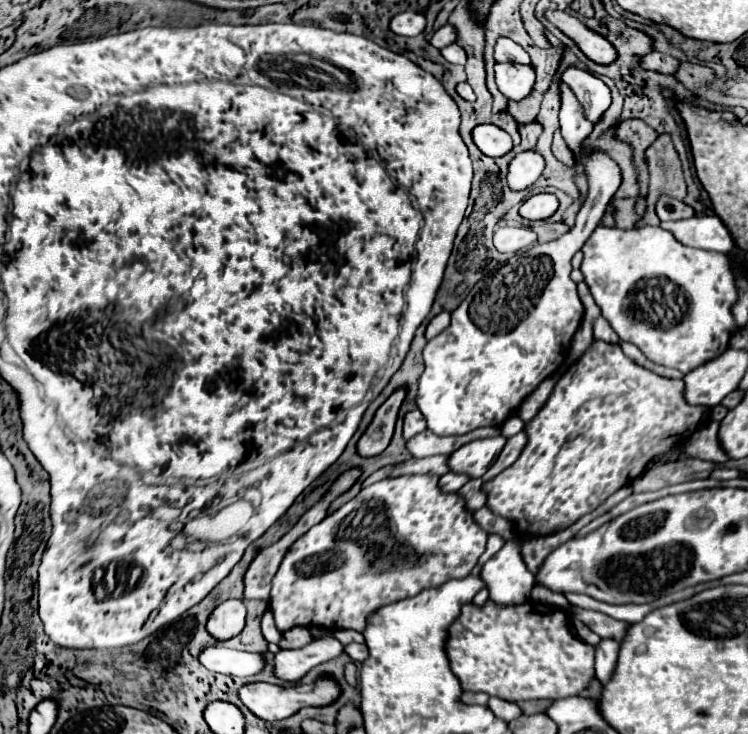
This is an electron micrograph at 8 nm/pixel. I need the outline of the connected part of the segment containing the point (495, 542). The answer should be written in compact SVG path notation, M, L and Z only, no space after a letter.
M490 533L488 535L488 543L486 543L486 551L484 551L484 555L480 557L480 565L484 565L496 551L500 551L504 547L504 539L500 537L500 535L496 535L496 533Z

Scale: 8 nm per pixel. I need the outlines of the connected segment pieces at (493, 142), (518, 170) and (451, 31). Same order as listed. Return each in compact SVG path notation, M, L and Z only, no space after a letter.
M478 125L474 129L474 141L478 149L488 157L502 157L514 147L510 135L494 125Z
M524 151L512 159L508 165L508 187L512 191L522 191L534 185L534 181L542 175L544 169L544 159L536 151Z
M446 23L446 25L442 25L442 27L432 35L430 45L436 47L436 49L442 49L442 47L454 43L454 41L456 41L456 27L450 25L450 23Z

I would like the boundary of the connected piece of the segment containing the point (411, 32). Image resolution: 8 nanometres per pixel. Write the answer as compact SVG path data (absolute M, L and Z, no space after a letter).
M404 11L404 13L398 13L392 17L390 21L390 29L398 35L406 35L406 37L414 37L414 35L420 35L424 31L424 25L426 25L426 19L422 13L416 13L416 11Z

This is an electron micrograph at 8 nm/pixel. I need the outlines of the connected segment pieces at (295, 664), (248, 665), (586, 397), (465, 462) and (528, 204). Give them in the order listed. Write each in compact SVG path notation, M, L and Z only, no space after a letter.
M336 629L333 634L330 631L324 631L322 637L312 637L312 641L302 649L278 651L274 655L274 673L284 681L298 681L312 667L318 667L318 665L338 657L344 651L343 642L365 642L363 634L358 631Z
M214 645L214 647L206 647L200 653L200 663L214 673L250 677L266 667L266 657L264 653L248 653L248 651L224 649Z
M596 341L584 355L558 379L552 395L538 411L538 415L526 427L528 443L518 461L484 483L488 493L486 505L500 517L506 517L516 525L522 539L534 535L548 535L558 529L566 529L576 523L582 515L594 511L620 487L632 483L644 471L644 465L658 453L672 449L688 429L694 433L710 419L710 409L690 407L684 397L682 379L660 377L624 355L620 345Z
M492 437L492 439L480 439L472 441L458 451L452 453L448 465L454 473L466 473L470 477L482 477L488 467L498 457L498 451L502 451L506 439L504 437Z
M538 193L528 197L522 207L520 207L520 215L524 219L530 221L538 221L538 219L548 219L554 211L558 209L558 199L550 193Z

